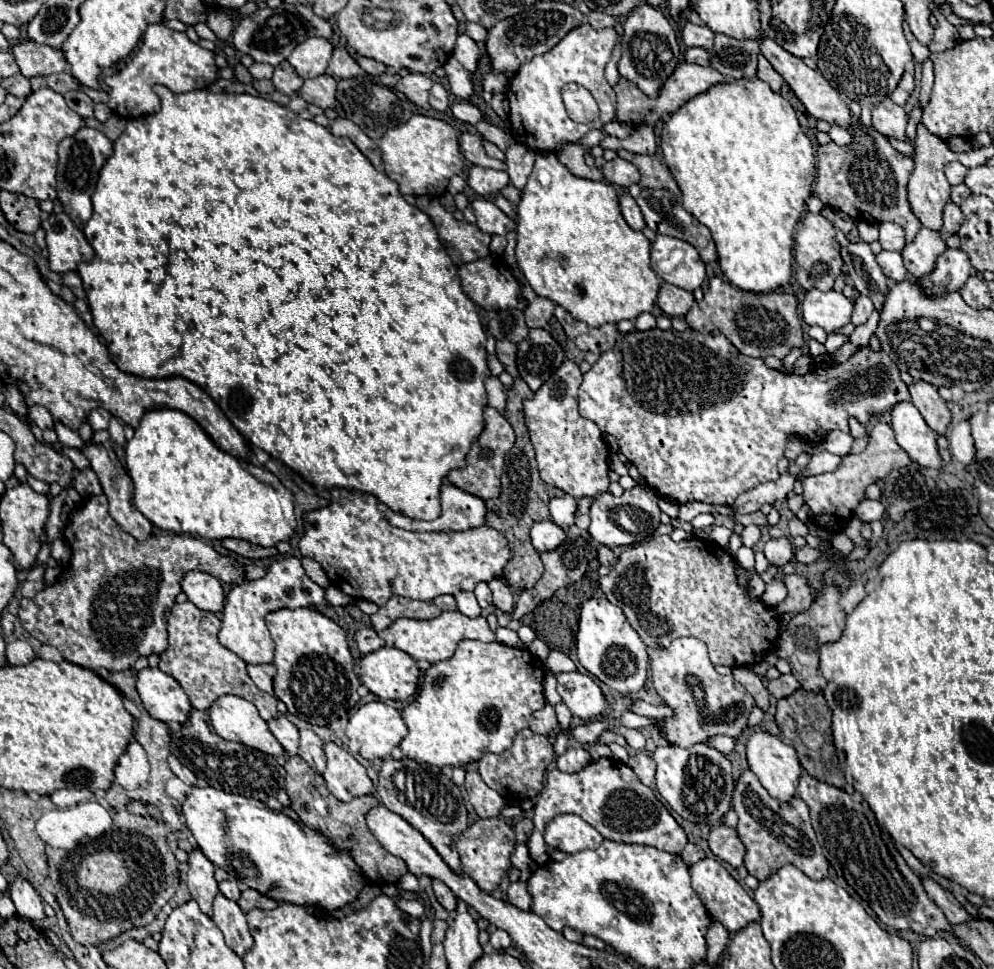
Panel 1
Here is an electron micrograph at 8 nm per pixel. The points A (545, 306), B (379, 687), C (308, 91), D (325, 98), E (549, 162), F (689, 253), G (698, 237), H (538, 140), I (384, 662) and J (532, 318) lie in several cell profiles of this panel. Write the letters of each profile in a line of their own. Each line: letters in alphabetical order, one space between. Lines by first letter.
A J
B I
C D
E
F
G
H

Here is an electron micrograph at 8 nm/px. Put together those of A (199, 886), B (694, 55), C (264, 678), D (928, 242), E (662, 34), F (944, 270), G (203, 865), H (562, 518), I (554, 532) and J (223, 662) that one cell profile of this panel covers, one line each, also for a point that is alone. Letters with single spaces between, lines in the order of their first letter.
A G
B
C
D
E
F
H
I
J

